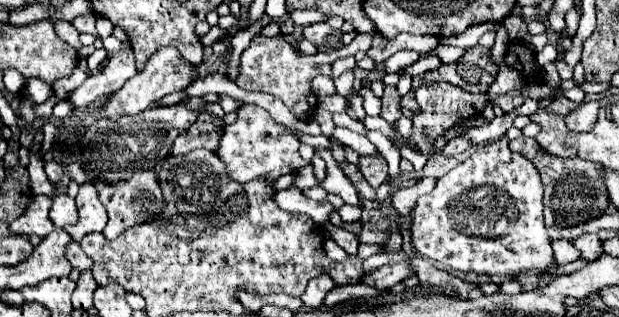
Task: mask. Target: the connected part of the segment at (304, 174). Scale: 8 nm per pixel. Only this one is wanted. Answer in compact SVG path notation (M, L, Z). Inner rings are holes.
M308 164L308 166L300 168L298 172L294 172L294 184L298 188L312 188L312 186L318 184L316 178L314 178L314 174L312 174L312 164Z

